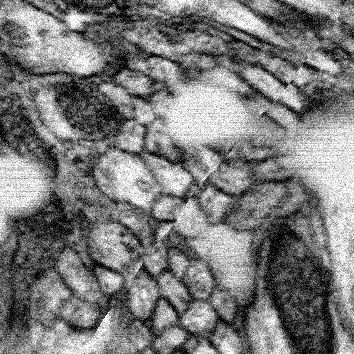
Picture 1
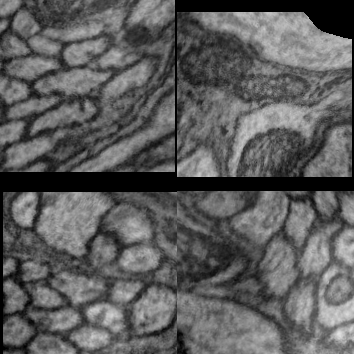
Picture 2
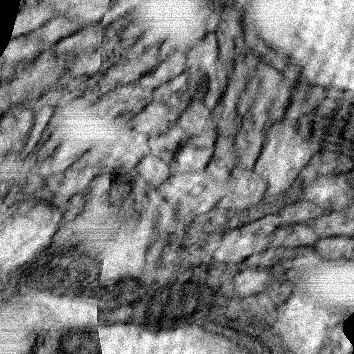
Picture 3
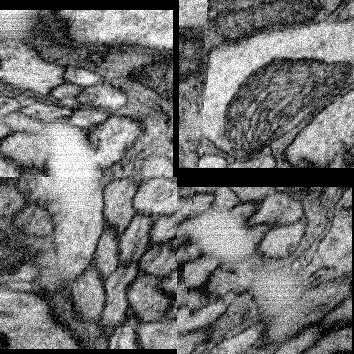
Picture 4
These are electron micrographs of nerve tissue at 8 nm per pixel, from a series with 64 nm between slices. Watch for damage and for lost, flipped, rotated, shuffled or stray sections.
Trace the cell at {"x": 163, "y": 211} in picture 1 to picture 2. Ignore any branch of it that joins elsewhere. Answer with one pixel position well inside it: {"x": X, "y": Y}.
{"x": 324, "y": 200}

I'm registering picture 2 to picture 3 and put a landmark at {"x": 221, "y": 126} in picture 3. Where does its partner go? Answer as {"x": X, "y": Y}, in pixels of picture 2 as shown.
{"x": 319, "y": 254}

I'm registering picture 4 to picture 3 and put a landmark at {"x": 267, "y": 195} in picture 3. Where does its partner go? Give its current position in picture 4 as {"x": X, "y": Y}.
{"x": 107, "y": 177}

